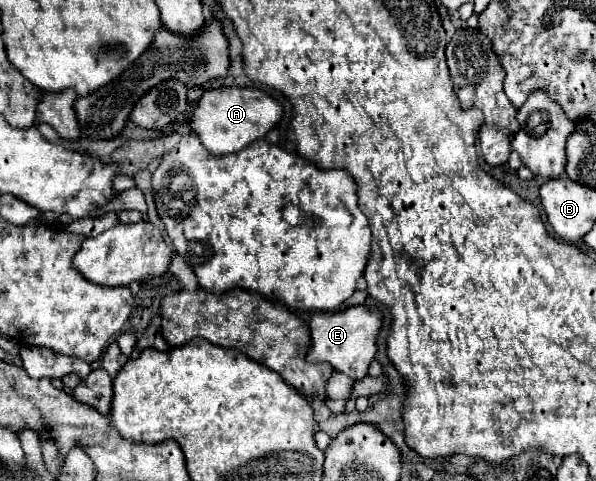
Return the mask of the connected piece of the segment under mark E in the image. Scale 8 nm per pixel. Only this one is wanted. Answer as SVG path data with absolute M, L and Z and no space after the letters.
M364 305L348 307L344 311L332 311L332 313L314 313L310 317L310 333L312 333L312 345L308 349L306 359L312 363L326 361L336 371L352 377L352 379L364 379L368 375L368 367L374 361L376 355L376 337L382 327L382 315L378 311L370 311Z

